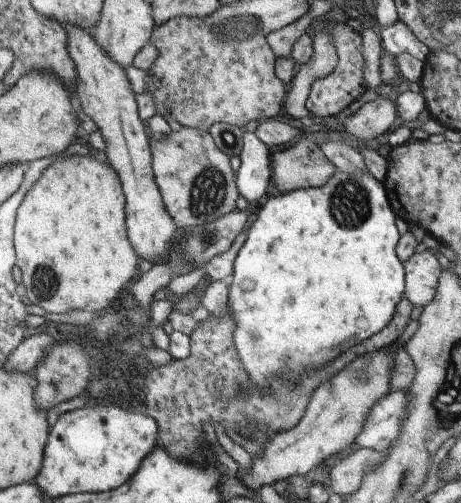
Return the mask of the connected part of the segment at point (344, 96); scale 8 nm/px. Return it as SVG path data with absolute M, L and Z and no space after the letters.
M338 21L334 30L334 44L336 45L339 63L335 71L325 78L321 78L314 84L311 97L308 99L308 111L315 116L345 115L349 107L367 91L365 79L363 79L363 67L366 66L364 56L364 38L354 31L345 21Z

